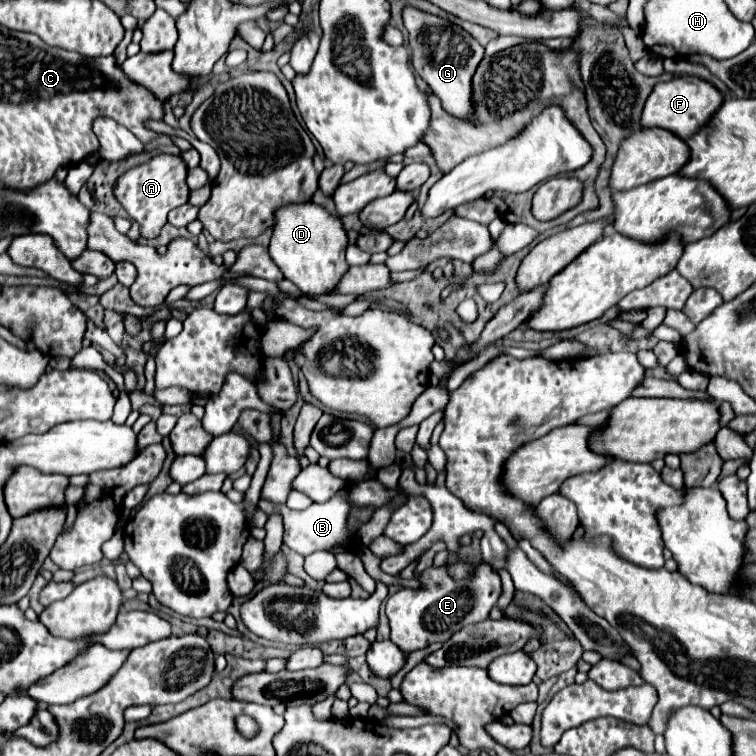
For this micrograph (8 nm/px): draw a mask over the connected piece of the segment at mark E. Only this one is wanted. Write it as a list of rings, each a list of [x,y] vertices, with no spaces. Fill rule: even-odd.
[[[480,564],[474,572],[474,578],[464,582],[452,580],[446,568],[428,568],[420,574],[420,580],[424,584],[422,590],[404,588],[398,594],[392,594],[386,602],[386,614],[390,618],[392,630],[390,640],[408,654],[434,642],[446,642],[448,636],[460,628],[486,620],[502,594],[500,574],[494,572],[488,564]]]

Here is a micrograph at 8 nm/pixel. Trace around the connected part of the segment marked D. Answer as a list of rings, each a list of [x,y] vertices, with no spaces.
[[[312,202],[288,204],[276,212],[274,234],[270,240],[270,258],[280,268],[284,278],[298,286],[306,298],[334,292],[342,274],[349,268],[348,262],[344,260],[346,246],[348,236],[340,218],[330,216],[322,206]]]

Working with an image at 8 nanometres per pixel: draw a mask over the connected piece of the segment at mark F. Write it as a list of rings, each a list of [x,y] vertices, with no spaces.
[[[676,76],[654,86],[642,112],[642,126],[658,126],[678,134],[680,138],[690,138],[700,126],[706,126],[710,122],[722,102],[724,94],[712,82],[698,76]]]

